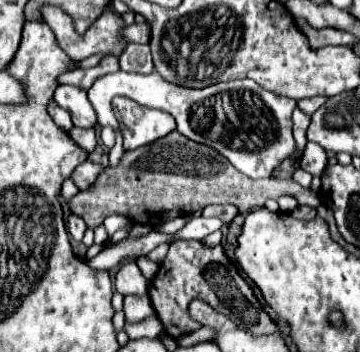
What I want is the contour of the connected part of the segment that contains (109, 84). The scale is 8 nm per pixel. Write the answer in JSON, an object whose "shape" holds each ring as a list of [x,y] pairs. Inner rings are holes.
{"shape":[[[119,70],[97,78],[95,84],[89,88],[89,102],[97,112],[99,124],[111,126],[115,132],[115,145],[109,152],[109,166],[117,166],[123,154],[120,126],[114,113],[111,112],[113,96],[127,96],[145,108],[159,108],[163,112],[169,112],[175,118],[177,130],[183,136],[215,148],[239,172],[243,172],[249,178],[269,178],[283,160],[293,158],[297,152],[297,144],[291,134],[291,112],[295,110],[297,102],[291,98],[275,96],[273,92],[255,84],[255,80],[251,78],[219,82],[209,88],[193,90],[165,82],[157,72],[143,76]]]}

